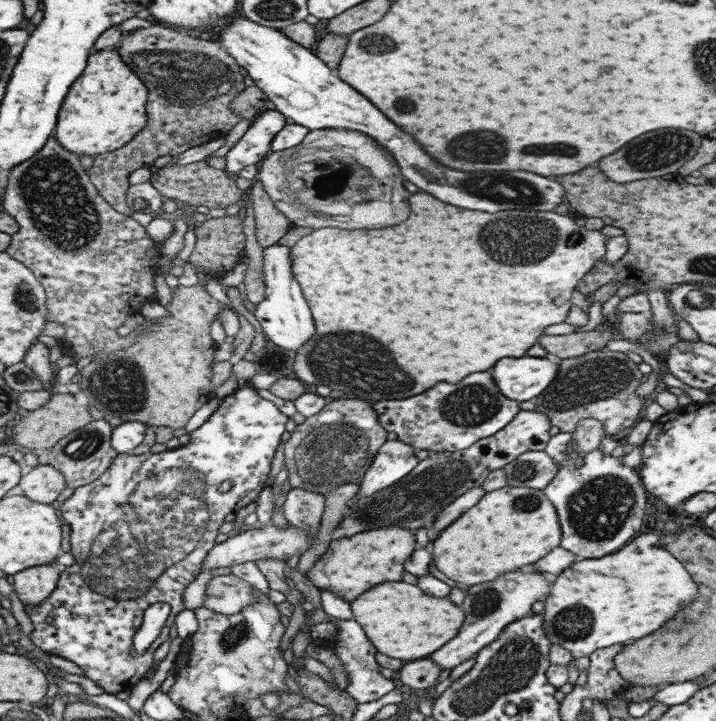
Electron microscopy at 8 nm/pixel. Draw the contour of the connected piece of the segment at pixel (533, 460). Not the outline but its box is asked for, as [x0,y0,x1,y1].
[501,450,559,489]

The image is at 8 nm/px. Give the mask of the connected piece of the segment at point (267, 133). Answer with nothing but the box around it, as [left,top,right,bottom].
[224,109,287,174]

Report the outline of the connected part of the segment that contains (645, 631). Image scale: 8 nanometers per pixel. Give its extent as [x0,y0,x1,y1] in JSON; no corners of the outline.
[542,532,697,660]

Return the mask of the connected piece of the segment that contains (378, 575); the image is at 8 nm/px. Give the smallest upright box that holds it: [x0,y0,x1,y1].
[307,526,415,603]

